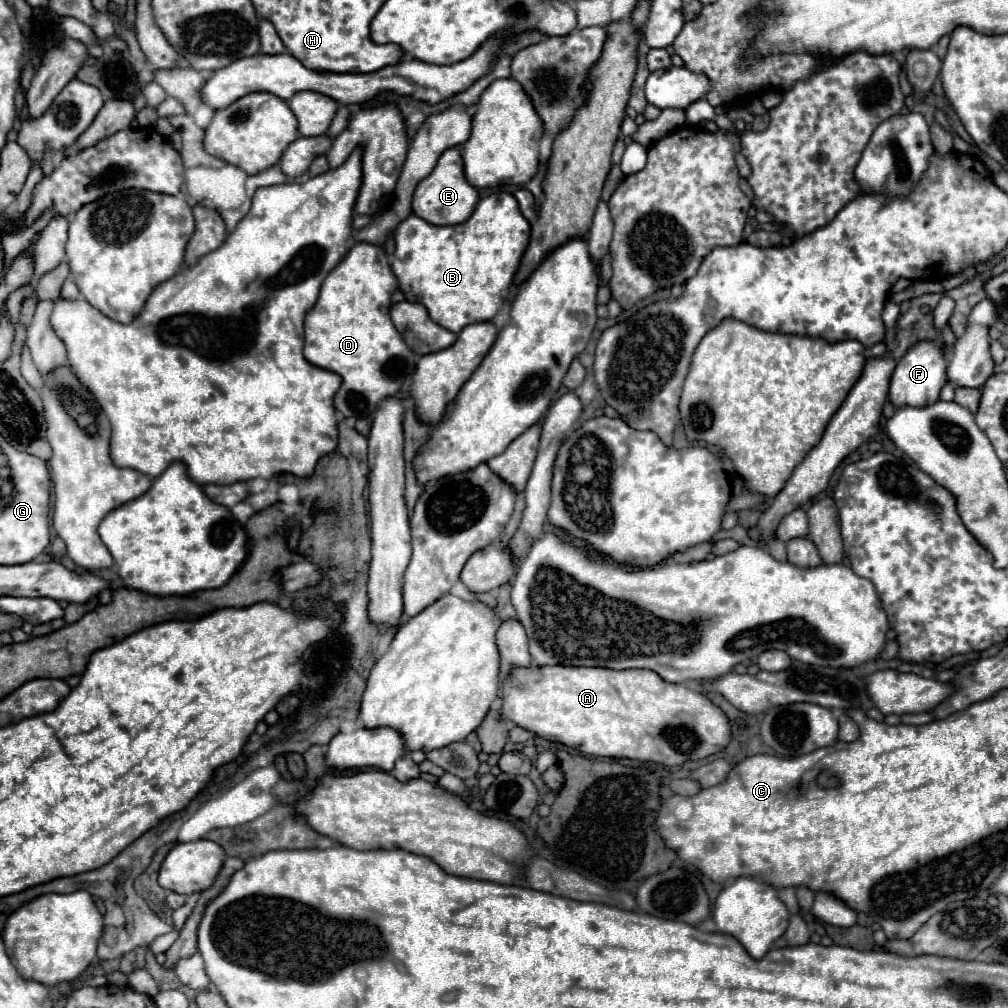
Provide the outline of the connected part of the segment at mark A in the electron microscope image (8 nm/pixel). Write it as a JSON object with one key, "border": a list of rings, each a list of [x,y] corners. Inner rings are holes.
{"border":[[[527,667],[527,669],[519,669],[511,675],[509,681],[503,681],[503,691],[505,691],[505,703],[503,703],[503,715],[511,721],[515,721],[519,727],[533,731],[535,735],[547,739],[547,741],[555,741],[555,743],[563,743],[567,747],[575,747],[581,753],[593,755],[593,757],[617,757],[617,759],[639,759],[639,761],[653,761],[653,763],[661,763],[661,765],[683,765],[687,761],[701,761],[707,759],[719,751],[723,751],[729,743],[731,743],[731,723],[729,717],[711,703],[709,697],[705,697],[699,691],[693,691],[685,685],[679,683],[665,683],[659,675],[655,675],[653,671],[647,669],[625,669],[625,671],[613,671],[613,669],[599,669],[599,667]]]}

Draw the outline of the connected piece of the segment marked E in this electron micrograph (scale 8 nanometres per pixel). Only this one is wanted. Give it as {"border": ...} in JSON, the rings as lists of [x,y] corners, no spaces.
{"border":[[[451,147],[439,157],[431,175],[419,181],[413,193],[413,213],[431,225],[457,225],[469,219],[477,205],[477,199],[479,199],[477,189],[471,187],[463,175],[461,151],[457,147]]]}

